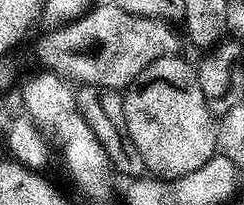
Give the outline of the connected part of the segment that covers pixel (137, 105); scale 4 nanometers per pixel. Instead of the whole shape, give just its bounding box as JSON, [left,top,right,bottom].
[124,56,219,179]

